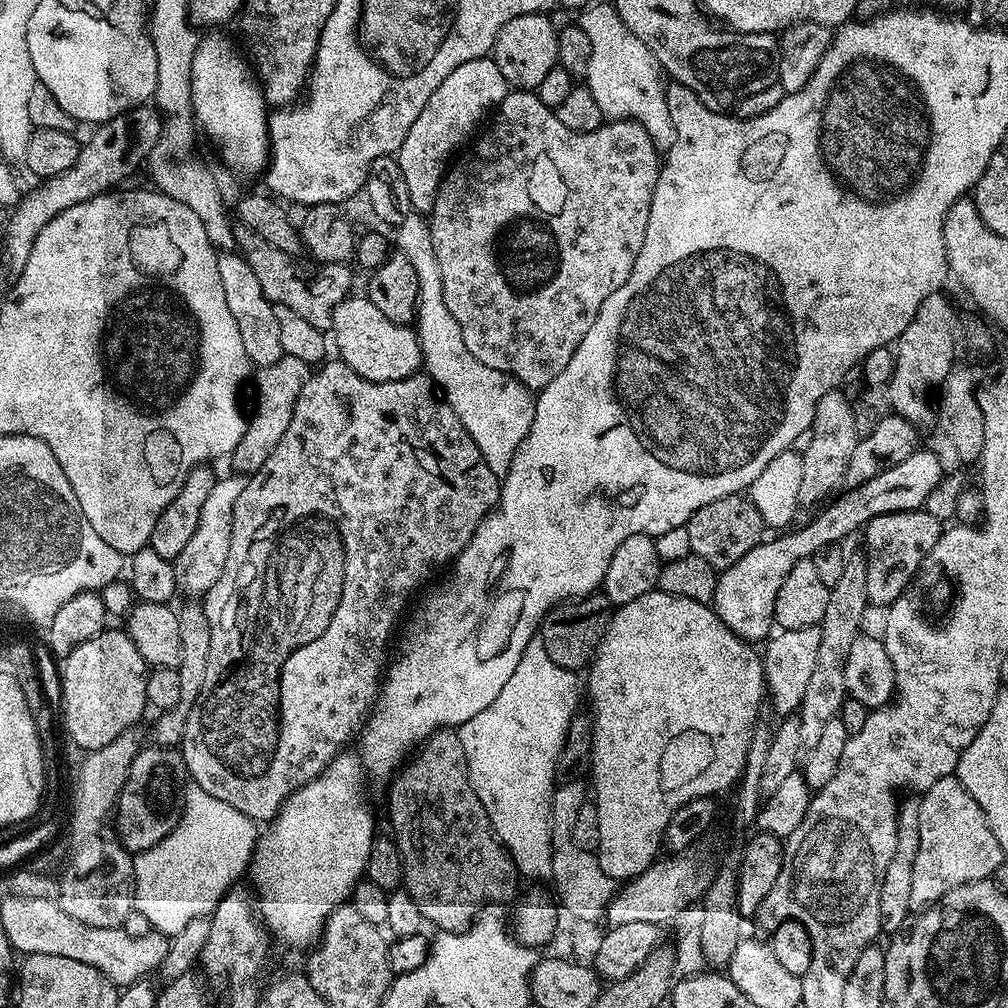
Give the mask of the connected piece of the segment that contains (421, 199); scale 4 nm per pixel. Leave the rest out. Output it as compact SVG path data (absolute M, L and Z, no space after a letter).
M491 58L462 62L458 70L442 78L442 86L430 94L430 102L422 106L422 114L414 118L414 126L410 126L399 152L395 153L398 166L402 166L402 179L410 194L413 213L431 213L444 174L450 167L450 161L457 155L456 147L481 127L482 121L500 105L508 91L510 89L506 78L502 78L502 70L498 70L496 61Z

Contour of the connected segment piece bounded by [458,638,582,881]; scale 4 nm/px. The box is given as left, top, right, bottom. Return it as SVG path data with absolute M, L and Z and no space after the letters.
M534 638L526 646L526 650L522 654L522 662L518 662L514 674L510 674L510 682L506 682L506 686L502 686L502 694L498 694L498 698L494 698L494 702L490 702L490 706L486 706L486 710L482 710L482 714L474 714L474 718L470 718L470 722L460 725L458 731L462 738L462 750L466 754L466 766L468 767L468 781L474 786L474 794L482 802L482 806L486 810L488 820L492 823L492 830L500 845L505 848L508 855L512 858L512 863L516 865L516 871L521 877L529 876L532 880L547 881L552 875L552 826L551 826L551 802L554 789L557 787L556 763L560 757L560 751L564 745L564 740L568 736L568 728L572 725L573 716L577 715L576 699L581 699L582 688L576 685L577 673L570 668L558 666L558 662L554 662L554 658L550 658L550 654L546 654L546 646L539 638Z

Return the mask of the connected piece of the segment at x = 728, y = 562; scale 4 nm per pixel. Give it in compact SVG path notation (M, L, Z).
M744 494L718 498L702 506L688 519L687 528L691 555L706 558L706 562L710 562L710 566L717 570L734 566L734 562L738 562L738 558L746 554L746 550L754 550L754 546L760 543L766 532L762 514L758 514L758 510Z

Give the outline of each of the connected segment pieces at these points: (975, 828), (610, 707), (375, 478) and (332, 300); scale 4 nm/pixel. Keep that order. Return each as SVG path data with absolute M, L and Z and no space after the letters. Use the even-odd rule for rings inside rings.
M955 775L934 782L919 797L918 810L918 858L914 858L914 875L910 886L910 906L923 910L941 900L959 884L995 877L998 866L1006 859L994 830L982 814L982 806L970 798L970 794Z
M653 590L642 594L633 601L626 602L617 607L612 613L612 620L608 623L606 634L598 646L596 655L587 669L588 688L586 684L586 700L592 703L590 719L592 722L592 762L590 765L590 777L592 776L591 791L596 791L594 803L598 810L598 834L600 835L600 847L598 857L602 870L615 882L627 882L640 876L657 859L661 851L664 831L674 818L674 810L686 806L699 796L715 797L716 792L724 792L731 789L743 774L746 766L747 751L750 750L751 736L758 727L756 715L760 712L760 699L766 696L764 682L764 666L762 656L756 652L749 641L738 638L726 622L718 618L718 614L707 604L694 602L690 598L678 598L674 594L666 594L659 590Z
M339 358L332 359L321 363L309 375L308 381L304 383L302 390L298 394L298 402L294 406L294 414L290 418L290 426L286 426L286 434L282 434L282 439L278 441L278 446L274 446L274 454L270 454L270 458L266 458L266 462L262 462L259 470L247 477L242 494L238 494L238 502L234 502L232 529L230 530L230 554L226 558L226 566L222 570L218 582L214 582L214 586L210 586L210 590L205 592L202 597L206 622L210 624L210 662L206 662L206 682L202 682L202 690L198 694L196 701L192 704L190 714L186 718L182 741L184 761L188 767L191 783L202 786L202 790L206 790L206 794L214 794L214 798L222 798L222 802L230 802L230 806L234 806L234 810L242 810L242 814L246 814L251 820L257 822L272 821L280 812L280 807L302 786L306 786L314 778L321 776L328 768L329 762L335 756L339 756L342 749L347 745L344 743L351 736L353 739L354 734L359 733L360 729L363 728L364 721L368 719L376 703L376 697L380 694L382 677L386 671L386 661L390 656L390 648L388 652L388 639L392 636L392 627L395 626L396 619L400 615L402 615L401 617L405 615L404 607L408 604L408 595L435 568L442 567L444 563L447 565L449 562L455 561L456 557L460 555L460 551L470 542L474 530L478 530L478 526L484 521L485 516L500 503L501 477L496 476L494 470L490 470L490 466L486 466L478 446L474 446L474 438L470 438L470 434L466 430L466 426L462 426L458 414L454 414L454 410L438 395L437 389L432 381L428 379L427 375L413 374L394 382L370 382L366 378L354 374L354 370L350 370L350 366L346 366L343 360Z
M240 226L237 229L236 244L241 248L237 249L242 253L250 270L254 270L255 276L258 277L264 297L273 306L281 304L294 310L294 314L306 318L310 326L321 330L331 329L334 310L353 291L353 269L347 263L321 263L319 266L313 266L314 268L308 264L296 264L298 260L295 255L284 253L270 242L258 238L258 234L254 234L249 228Z

